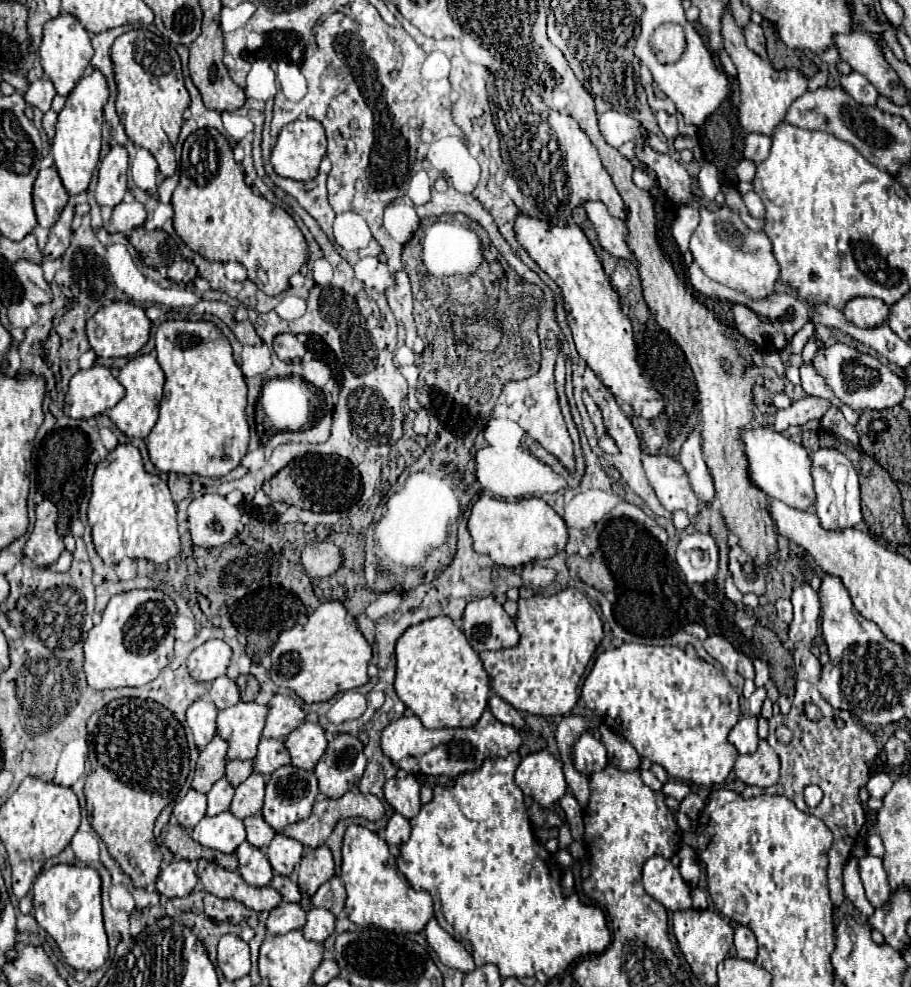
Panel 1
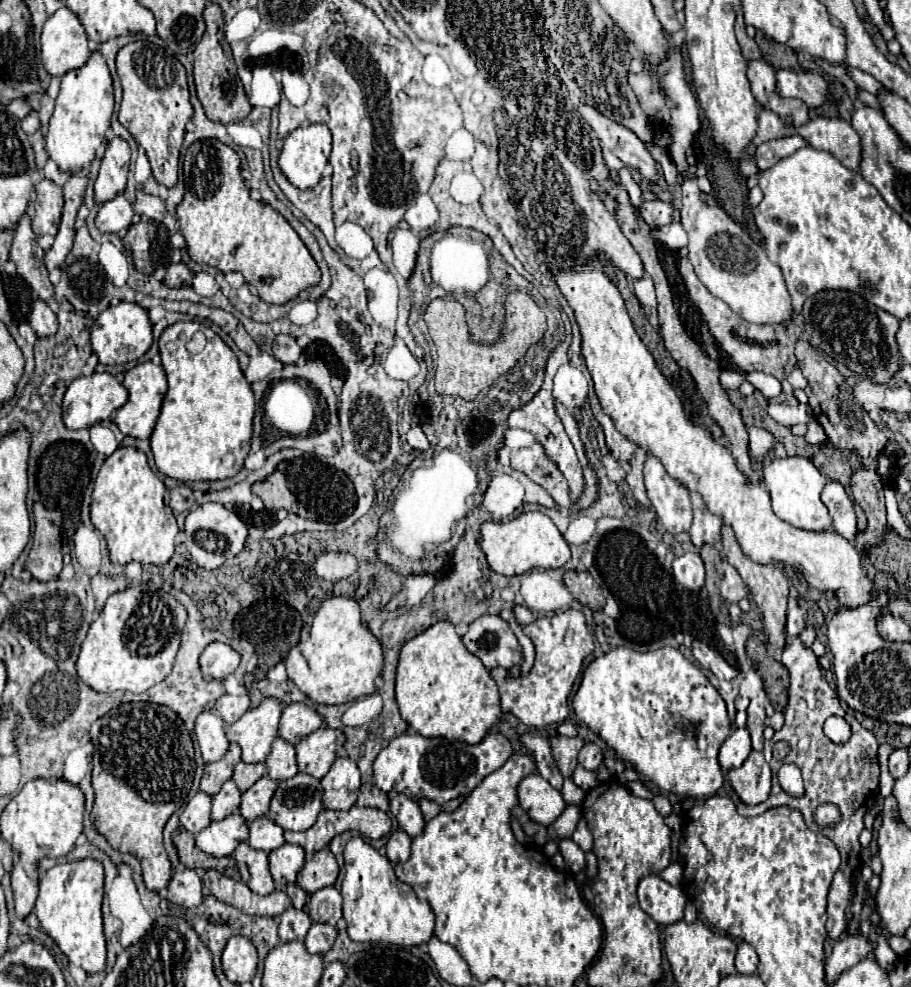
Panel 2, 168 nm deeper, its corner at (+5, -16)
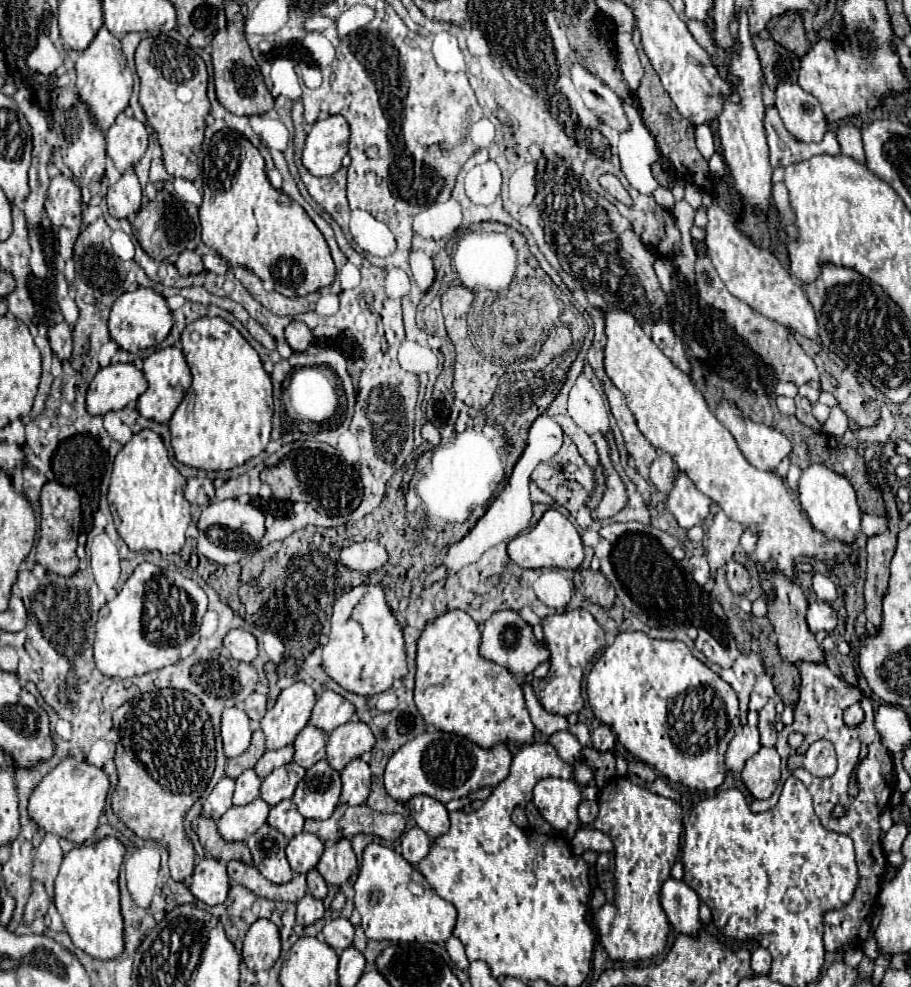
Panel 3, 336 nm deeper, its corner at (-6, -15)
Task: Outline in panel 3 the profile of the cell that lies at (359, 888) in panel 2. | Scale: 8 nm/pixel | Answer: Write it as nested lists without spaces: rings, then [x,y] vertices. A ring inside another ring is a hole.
[[[375,841],[365,847],[359,877],[353,887],[355,909],[361,913],[361,927],[367,939],[391,943],[445,943],[451,937],[457,915],[455,907],[441,899],[427,883],[425,897],[413,895],[409,891],[411,881],[419,881],[423,885],[423,877],[399,853]]]

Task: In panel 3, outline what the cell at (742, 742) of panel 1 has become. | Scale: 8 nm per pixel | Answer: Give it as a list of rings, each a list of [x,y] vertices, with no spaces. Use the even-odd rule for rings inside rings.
[[[745,725],[729,743],[729,749],[725,753],[725,765],[729,771],[741,773],[747,759],[751,759],[761,749],[759,743],[759,731],[757,727]]]

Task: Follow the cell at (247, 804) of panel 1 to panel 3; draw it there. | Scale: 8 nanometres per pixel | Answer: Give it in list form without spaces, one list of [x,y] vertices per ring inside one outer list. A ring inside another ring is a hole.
[[[287,763],[279,769],[275,769],[271,775],[267,775],[263,779],[263,785],[261,785],[261,799],[267,803],[267,805],[277,805],[281,803],[283,799],[289,799],[297,787],[297,783],[303,779],[305,775],[305,769],[299,767],[297,763]]]

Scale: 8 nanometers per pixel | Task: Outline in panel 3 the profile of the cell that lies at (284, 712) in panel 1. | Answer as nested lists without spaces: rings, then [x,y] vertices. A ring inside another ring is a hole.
[[[325,691],[323,695],[317,697],[317,703],[313,707],[309,725],[331,733],[335,727],[347,723],[355,713],[355,707],[341,695],[333,691]]]

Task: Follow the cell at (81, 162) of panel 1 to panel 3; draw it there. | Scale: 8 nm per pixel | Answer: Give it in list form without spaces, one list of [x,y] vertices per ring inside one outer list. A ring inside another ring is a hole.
[[[105,27],[99,31],[99,35],[93,39],[91,47],[83,51],[83,55],[77,57],[75,61],[75,71],[77,71],[77,81],[75,89],[79,99],[87,105],[87,111],[91,115],[91,121],[107,133],[111,125],[115,123],[117,115],[125,111],[129,105],[131,97],[131,87],[133,87],[133,77],[127,69],[127,61],[121,53],[121,43],[117,37],[113,37]]]

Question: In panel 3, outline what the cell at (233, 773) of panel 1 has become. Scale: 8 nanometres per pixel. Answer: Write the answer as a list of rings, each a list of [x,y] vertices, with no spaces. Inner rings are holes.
[[[293,745],[281,747],[279,751],[265,751],[265,755],[255,765],[255,773],[259,779],[265,779],[273,769],[287,765],[291,759],[293,759]]]

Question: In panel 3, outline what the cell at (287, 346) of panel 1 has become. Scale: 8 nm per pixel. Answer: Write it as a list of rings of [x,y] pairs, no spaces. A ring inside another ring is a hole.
[[[291,321],[291,323],[285,327],[285,339],[287,339],[287,343],[289,343],[289,347],[291,347],[293,351],[301,353],[301,351],[305,351],[305,349],[311,345],[313,335],[311,335],[311,329],[309,329],[305,323],[301,323],[301,321]]]

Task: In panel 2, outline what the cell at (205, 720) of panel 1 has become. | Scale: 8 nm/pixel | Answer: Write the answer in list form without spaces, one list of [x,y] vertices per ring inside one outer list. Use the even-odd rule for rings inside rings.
[[[202,712],[196,720],[196,736],[204,756],[204,762],[216,762],[228,752],[228,738],[224,732],[224,720],[214,712]]]

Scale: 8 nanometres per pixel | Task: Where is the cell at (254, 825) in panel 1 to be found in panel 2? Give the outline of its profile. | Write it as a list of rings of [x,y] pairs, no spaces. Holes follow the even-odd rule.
[[[260,816],[254,822],[250,822],[248,844],[256,850],[272,852],[284,844],[284,830],[278,824],[272,824],[268,816]]]

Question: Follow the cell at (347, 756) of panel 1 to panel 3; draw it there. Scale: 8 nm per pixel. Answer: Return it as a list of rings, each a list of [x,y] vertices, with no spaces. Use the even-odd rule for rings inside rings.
[[[353,759],[341,771],[341,781],[343,781],[341,803],[363,805],[367,801],[369,791],[371,791],[371,771],[369,771],[369,765],[365,761]]]

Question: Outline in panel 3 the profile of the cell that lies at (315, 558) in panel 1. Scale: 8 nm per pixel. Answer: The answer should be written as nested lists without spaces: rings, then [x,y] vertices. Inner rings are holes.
[[[373,541],[355,543],[355,545],[345,547],[341,551],[341,563],[347,569],[361,571],[361,573],[371,573],[371,571],[381,569],[387,563],[387,551]]]

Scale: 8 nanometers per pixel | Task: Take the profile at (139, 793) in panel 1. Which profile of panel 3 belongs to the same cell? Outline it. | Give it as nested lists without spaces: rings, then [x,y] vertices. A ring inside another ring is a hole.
[[[161,689],[155,693],[143,693],[113,713],[113,727],[119,733],[115,767],[119,783],[111,795],[111,809],[121,823],[125,823],[137,837],[161,843],[169,851],[169,871],[173,881],[185,881],[193,873],[193,845],[183,831],[185,813],[203,795],[215,767],[215,735],[213,725],[203,711],[203,705],[195,695],[187,691]]]

